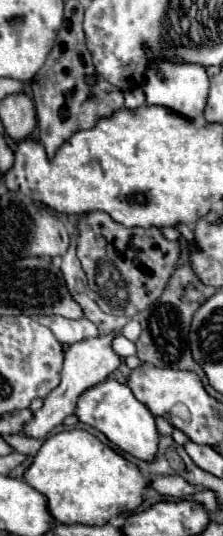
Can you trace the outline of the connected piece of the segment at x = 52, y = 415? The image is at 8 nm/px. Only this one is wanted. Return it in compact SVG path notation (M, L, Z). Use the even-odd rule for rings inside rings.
M118 333L100 335L100 337L88 339L88 341L78 341L78 343L72 343L72 345L64 351L64 369L62 369L60 385L48 393L48 397L44 399L44 407L38 409L38 411L34 413L34 419L24 427L24 433L26 433L26 435L44 439L56 425L60 425L70 413L76 411L78 399L80 399L80 395L82 395L84 391L88 391L90 387L102 383L114 369L118 369L120 357L112 351L112 345L110 345L114 335L118 335Z

